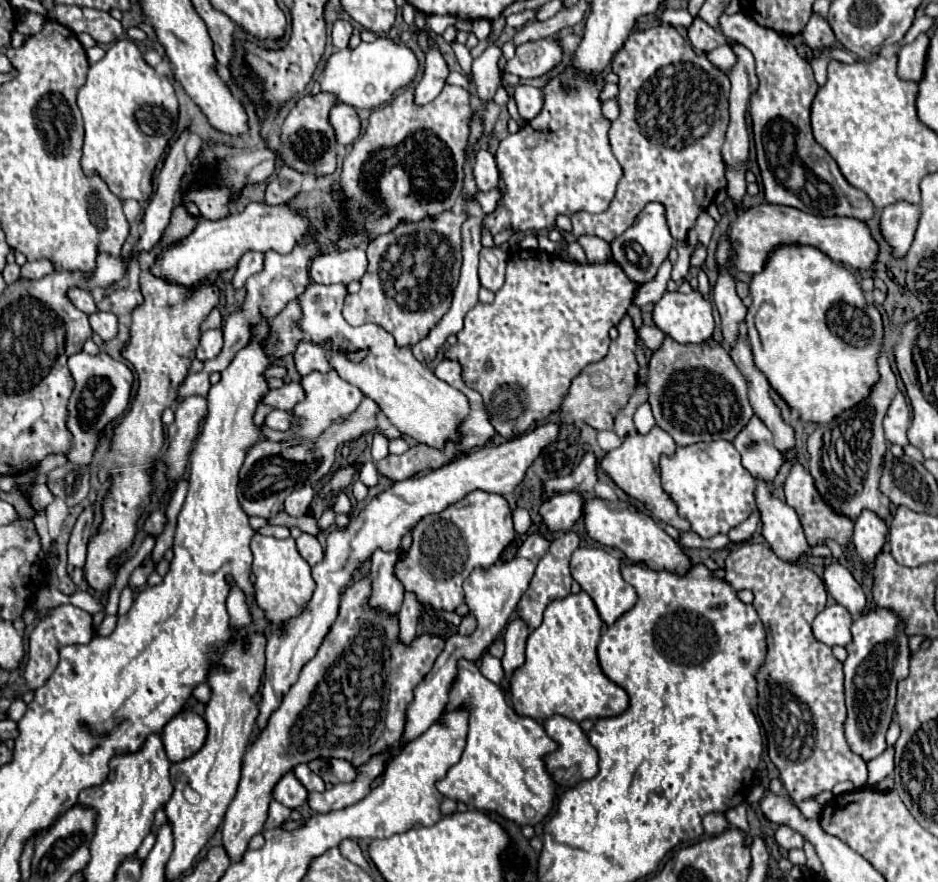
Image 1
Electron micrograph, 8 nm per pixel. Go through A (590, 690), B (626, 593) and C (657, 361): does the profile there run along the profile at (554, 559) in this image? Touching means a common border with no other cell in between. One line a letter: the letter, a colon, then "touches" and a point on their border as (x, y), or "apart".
A: touches (545, 609)
B: touches (570, 560)
C: apart

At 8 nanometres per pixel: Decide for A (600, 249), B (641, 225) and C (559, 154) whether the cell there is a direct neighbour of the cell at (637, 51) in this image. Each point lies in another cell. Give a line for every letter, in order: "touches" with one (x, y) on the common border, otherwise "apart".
A: touches (595, 236)
B: touches (640, 212)
C: touches (618, 182)

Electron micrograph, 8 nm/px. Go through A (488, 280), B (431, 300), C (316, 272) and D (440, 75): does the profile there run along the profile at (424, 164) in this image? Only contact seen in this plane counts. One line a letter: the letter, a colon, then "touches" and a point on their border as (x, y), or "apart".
A: apart
B: touches (410, 220)
C: touches (350, 248)
D: touches (428, 102)

